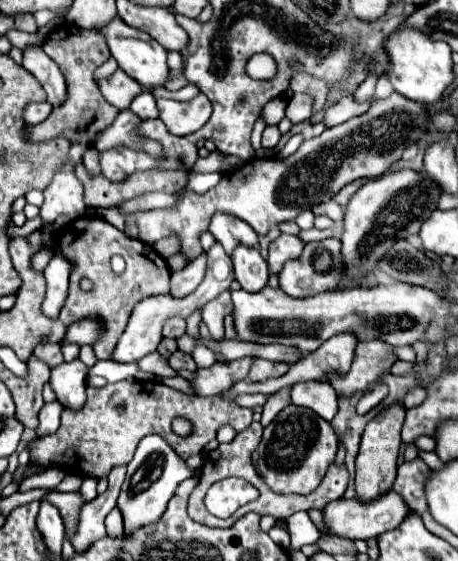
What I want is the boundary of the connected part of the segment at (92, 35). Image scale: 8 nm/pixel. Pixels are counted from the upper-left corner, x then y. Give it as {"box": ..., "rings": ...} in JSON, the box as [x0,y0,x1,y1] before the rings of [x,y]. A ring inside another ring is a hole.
{"box":[25,26,117,144],"rings":[[[67,26],[63,32],[59,32],[59,38],[49,38],[43,44],[43,50],[47,52],[47,56],[59,64],[65,80],[67,80],[67,100],[63,106],[53,108],[51,116],[37,126],[27,126],[25,128],[25,136],[31,142],[43,142],[47,138],[57,138],[63,136],[71,142],[79,140],[85,144],[93,144],[97,132],[105,130],[117,116],[115,108],[111,108],[107,104],[107,100],[103,100],[95,80],[93,80],[93,72],[97,66],[101,66],[103,62],[109,60],[109,52],[107,52],[107,44],[103,40],[103,36],[97,30],[85,30],[85,28],[77,28],[77,26]],[[67,30],[81,30],[79,32],[67,32]],[[93,124],[93,130],[87,130]]]}

